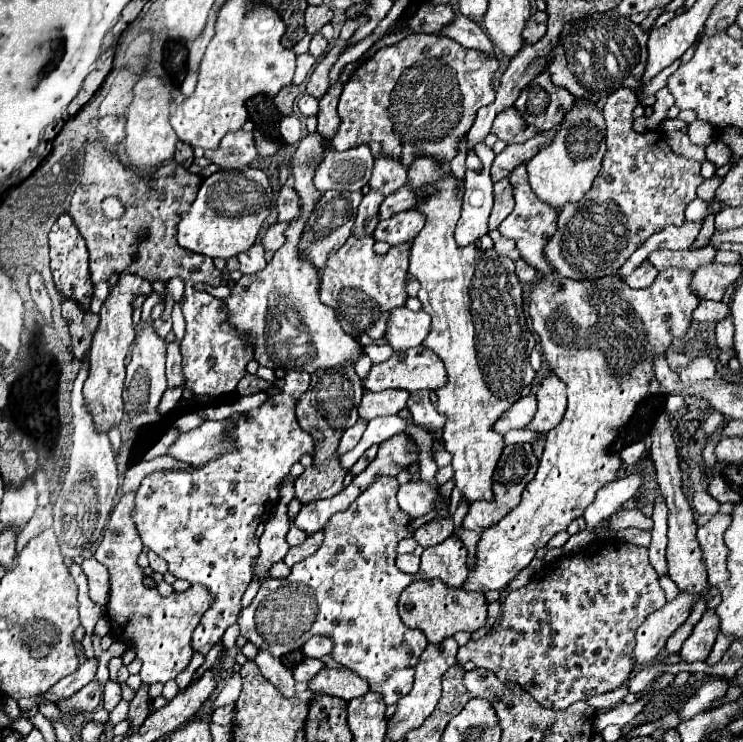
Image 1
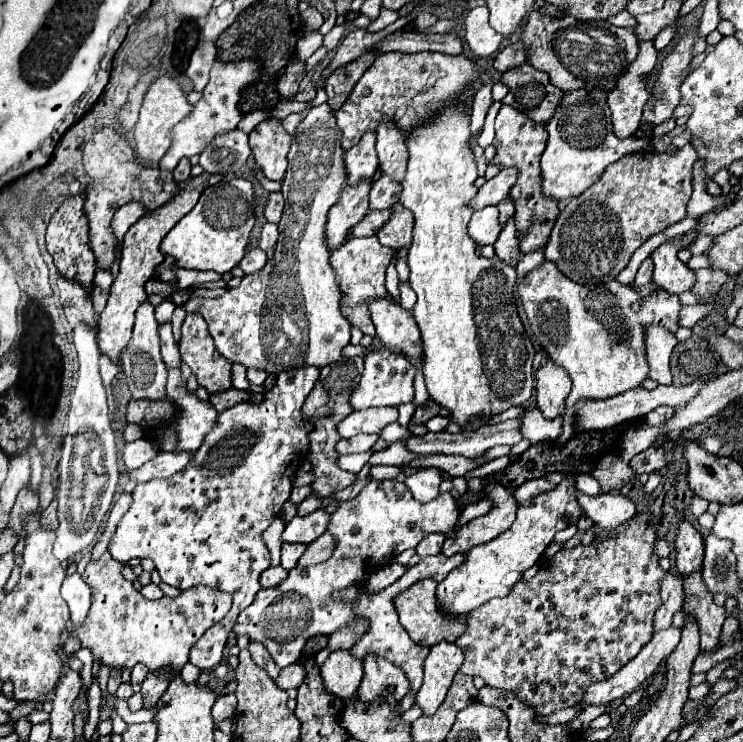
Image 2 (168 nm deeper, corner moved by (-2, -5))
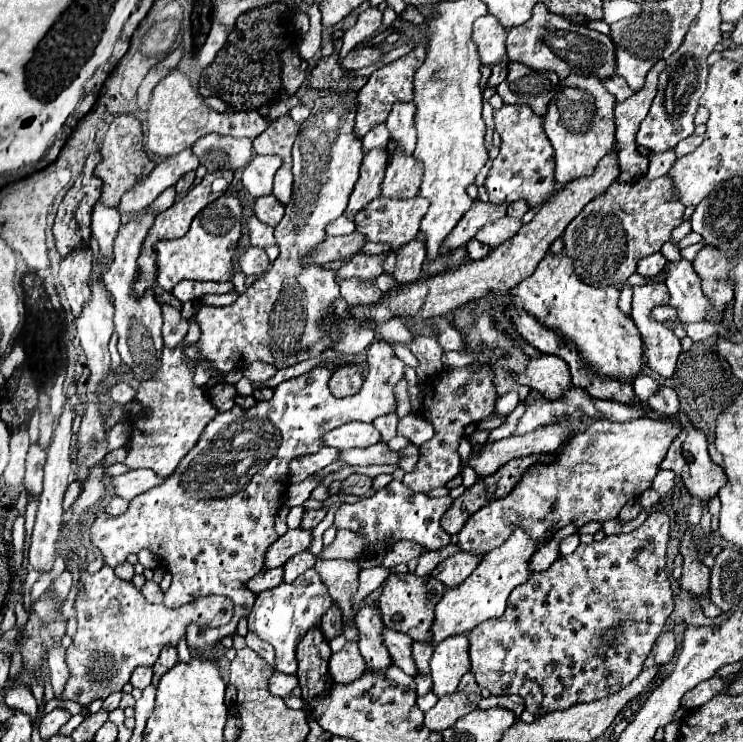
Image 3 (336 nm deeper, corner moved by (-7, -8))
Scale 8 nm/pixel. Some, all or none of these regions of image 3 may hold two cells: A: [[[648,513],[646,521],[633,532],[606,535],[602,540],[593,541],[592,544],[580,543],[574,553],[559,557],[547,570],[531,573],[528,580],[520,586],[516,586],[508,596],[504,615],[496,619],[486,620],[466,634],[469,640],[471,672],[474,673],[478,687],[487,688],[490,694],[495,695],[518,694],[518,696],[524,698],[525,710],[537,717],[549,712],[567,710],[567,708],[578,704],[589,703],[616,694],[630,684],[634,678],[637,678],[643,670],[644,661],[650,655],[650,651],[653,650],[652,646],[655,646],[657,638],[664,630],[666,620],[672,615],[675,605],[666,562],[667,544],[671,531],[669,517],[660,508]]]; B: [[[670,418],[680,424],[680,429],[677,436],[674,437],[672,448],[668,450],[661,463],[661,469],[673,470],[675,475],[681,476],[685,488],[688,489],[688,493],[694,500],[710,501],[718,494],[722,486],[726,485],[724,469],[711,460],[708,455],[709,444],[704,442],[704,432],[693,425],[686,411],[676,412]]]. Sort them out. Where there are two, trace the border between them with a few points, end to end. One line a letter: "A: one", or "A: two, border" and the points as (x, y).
A: one
B: one

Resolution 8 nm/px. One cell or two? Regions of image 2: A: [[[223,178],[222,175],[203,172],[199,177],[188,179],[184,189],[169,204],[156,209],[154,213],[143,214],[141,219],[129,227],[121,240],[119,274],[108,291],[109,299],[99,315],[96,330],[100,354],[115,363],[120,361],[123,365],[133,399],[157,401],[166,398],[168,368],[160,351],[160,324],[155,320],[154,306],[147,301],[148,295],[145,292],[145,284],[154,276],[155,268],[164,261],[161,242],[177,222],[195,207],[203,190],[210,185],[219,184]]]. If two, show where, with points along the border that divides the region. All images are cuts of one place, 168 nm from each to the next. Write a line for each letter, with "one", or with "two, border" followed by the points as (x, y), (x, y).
A: two, border (146, 301), (134, 313), (132, 333), (120, 361)

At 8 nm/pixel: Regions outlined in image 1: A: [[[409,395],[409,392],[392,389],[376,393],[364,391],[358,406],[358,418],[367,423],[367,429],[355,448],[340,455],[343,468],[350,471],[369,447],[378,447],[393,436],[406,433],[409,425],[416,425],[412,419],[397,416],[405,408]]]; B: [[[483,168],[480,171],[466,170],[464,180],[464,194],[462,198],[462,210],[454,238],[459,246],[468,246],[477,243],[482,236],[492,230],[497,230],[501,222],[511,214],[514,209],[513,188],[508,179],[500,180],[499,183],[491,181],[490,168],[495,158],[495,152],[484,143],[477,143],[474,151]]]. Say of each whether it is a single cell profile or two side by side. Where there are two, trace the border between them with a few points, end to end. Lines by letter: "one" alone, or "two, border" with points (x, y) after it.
A: two, border (396, 415), (377, 416), (367, 423)
B: two, border (494, 183), (493, 204), (487, 221), (487, 227), (490, 230)

